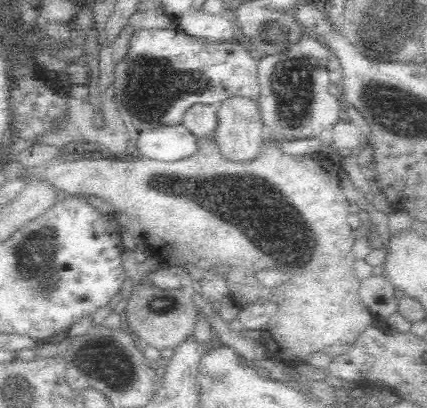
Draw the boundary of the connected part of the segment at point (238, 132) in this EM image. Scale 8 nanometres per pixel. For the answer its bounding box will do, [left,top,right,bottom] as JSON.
[213,98,265,162]

